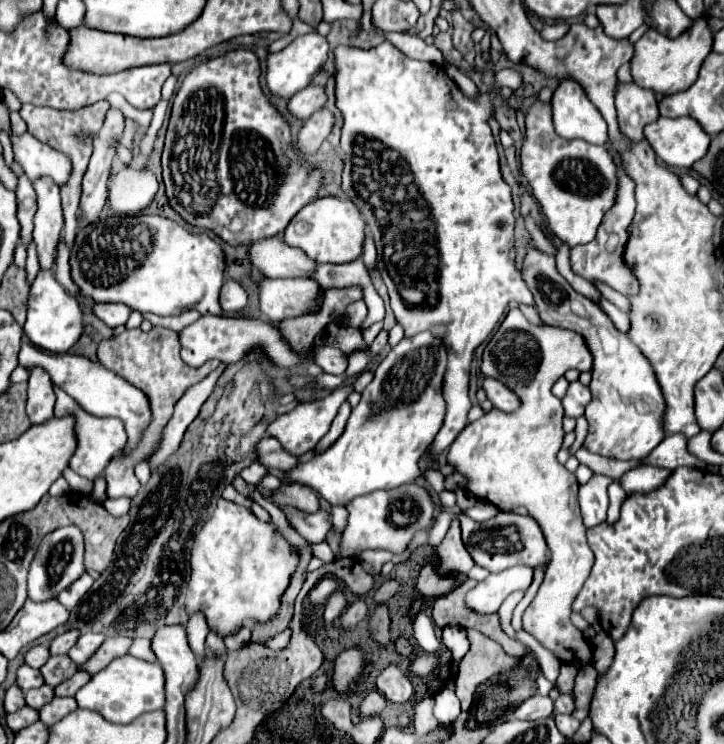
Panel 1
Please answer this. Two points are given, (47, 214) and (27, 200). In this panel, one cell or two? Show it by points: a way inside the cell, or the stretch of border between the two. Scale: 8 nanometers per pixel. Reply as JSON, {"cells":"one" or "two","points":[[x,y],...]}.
{"cells":"two","points":[[32,181],[33,186],[35,187],[35,192],[37,193],[38,202],[38,210],[34,217],[34,243]]}

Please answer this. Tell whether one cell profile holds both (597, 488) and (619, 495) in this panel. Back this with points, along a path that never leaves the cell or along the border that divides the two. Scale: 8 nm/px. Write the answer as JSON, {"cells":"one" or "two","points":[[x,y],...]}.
{"cells":"two","points":[[610,517],[608,515],[608,487],[614,482],[614,479]]}

